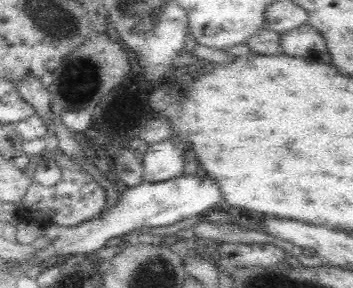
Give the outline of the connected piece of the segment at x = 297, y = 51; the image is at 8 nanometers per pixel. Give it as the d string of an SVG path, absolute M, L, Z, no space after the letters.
M310 23L300 25L288 33L280 33L280 46L284 54L292 57L320 63L331 63L332 61L324 36Z

